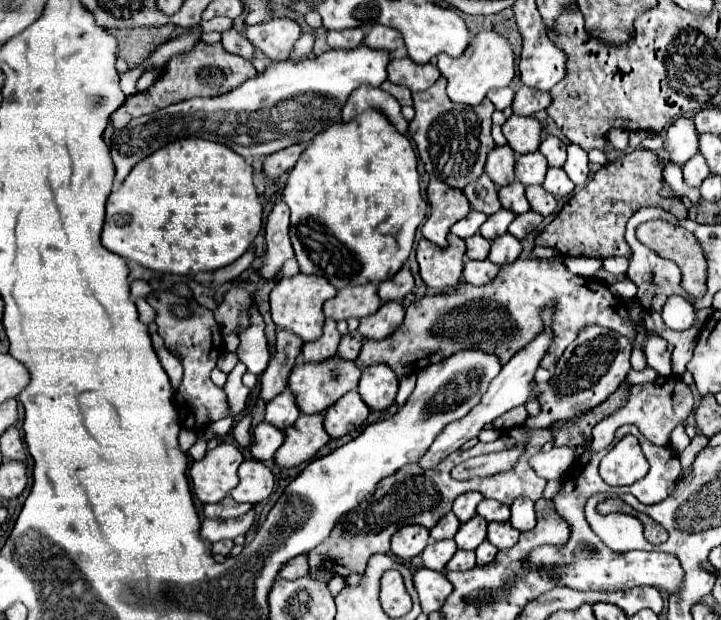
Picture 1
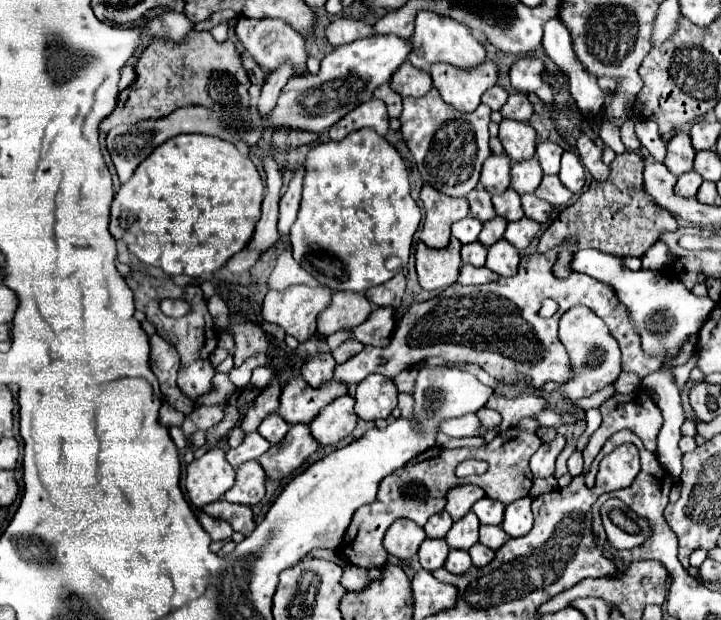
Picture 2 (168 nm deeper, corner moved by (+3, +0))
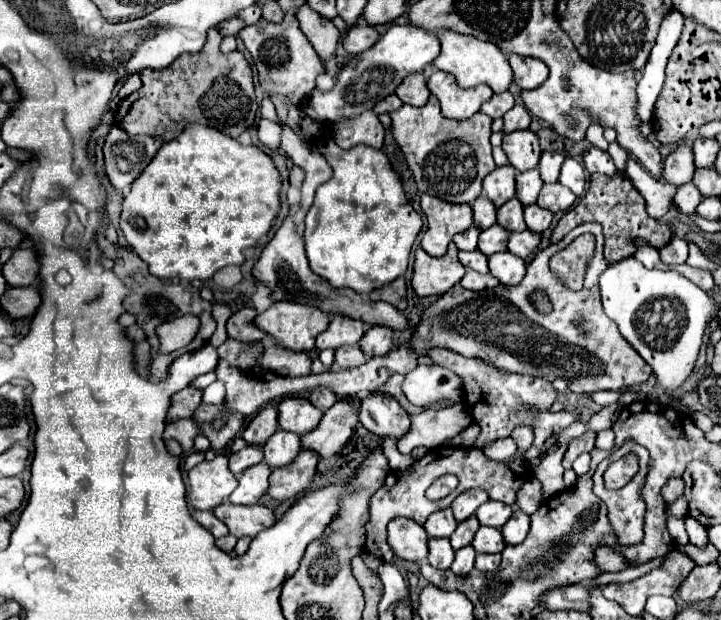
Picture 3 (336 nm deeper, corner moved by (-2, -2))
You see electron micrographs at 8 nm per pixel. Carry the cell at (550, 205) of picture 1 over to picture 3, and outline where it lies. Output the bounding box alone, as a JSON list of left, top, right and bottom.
[524,204,552,234]

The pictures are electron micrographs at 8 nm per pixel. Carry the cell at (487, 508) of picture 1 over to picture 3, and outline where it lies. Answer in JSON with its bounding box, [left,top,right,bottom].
[476,500,512,528]

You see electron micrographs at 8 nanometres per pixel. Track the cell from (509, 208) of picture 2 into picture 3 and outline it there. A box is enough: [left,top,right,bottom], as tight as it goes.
[498,198,526,232]

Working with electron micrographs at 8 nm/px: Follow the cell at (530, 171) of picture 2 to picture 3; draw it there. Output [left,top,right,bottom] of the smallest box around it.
[516,168,542,206]

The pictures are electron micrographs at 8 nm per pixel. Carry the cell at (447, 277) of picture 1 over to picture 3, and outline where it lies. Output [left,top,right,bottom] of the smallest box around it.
[412,244,464,296]

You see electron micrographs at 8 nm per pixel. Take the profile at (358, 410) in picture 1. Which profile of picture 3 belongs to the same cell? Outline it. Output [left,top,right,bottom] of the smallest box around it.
[302,400,358,458]

